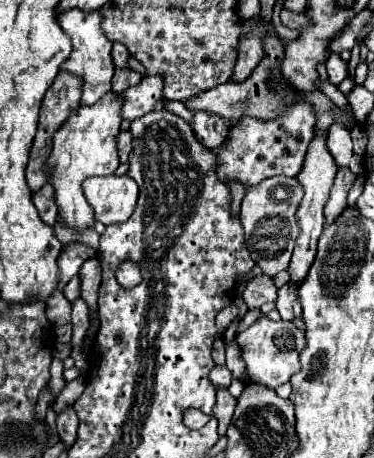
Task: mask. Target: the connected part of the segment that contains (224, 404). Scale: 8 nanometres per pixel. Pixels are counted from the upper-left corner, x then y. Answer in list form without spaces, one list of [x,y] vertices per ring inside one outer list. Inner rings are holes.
[[[220,388],[216,392],[217,403],[213,409],[213,415],[219,422],[218,433],[219,437],[226,434],[228,426],[236,407],[237,400],[229,393],[228,388]]]

